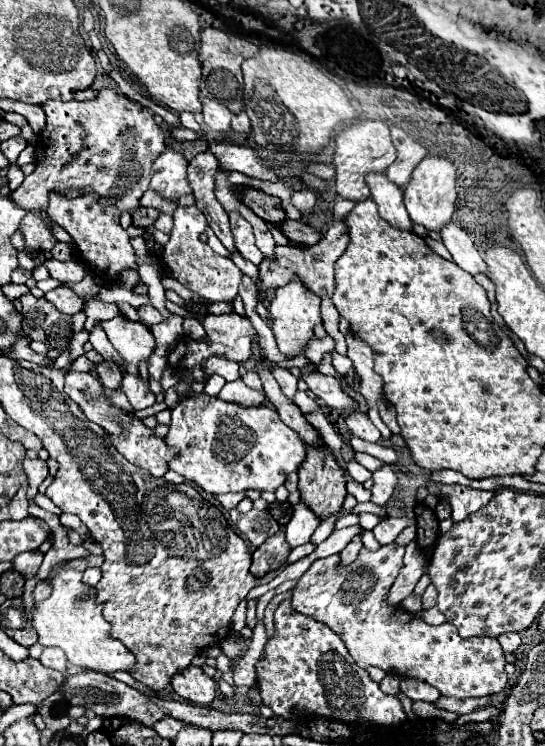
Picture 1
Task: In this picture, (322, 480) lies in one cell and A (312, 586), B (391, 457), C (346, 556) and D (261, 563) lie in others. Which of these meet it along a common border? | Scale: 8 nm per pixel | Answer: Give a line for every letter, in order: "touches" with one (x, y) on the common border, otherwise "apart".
A: apart
B: apart
C: apart
D: apart

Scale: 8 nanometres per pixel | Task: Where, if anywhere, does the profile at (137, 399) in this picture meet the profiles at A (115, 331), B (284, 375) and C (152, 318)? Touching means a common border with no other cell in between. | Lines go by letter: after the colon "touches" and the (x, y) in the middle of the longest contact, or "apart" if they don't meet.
A: touches (130, 372)
B: apart
C: apart

